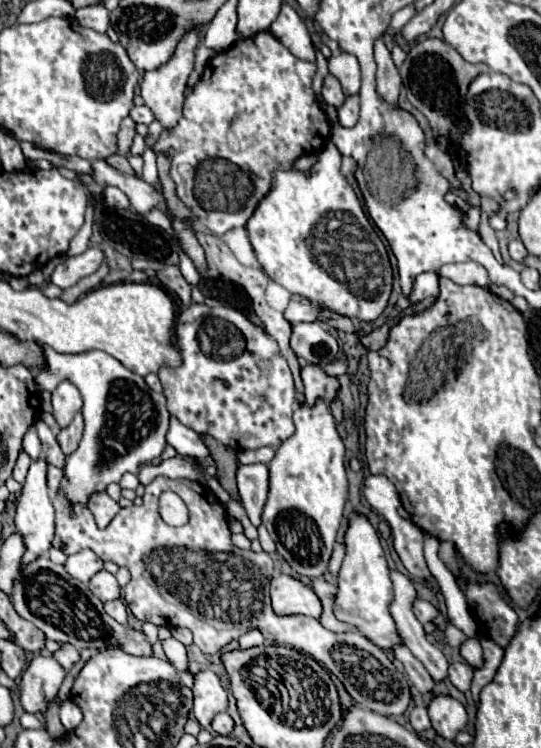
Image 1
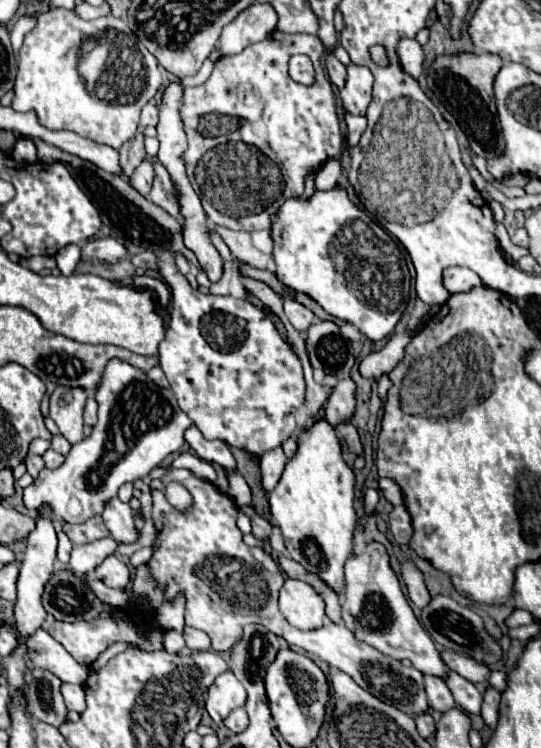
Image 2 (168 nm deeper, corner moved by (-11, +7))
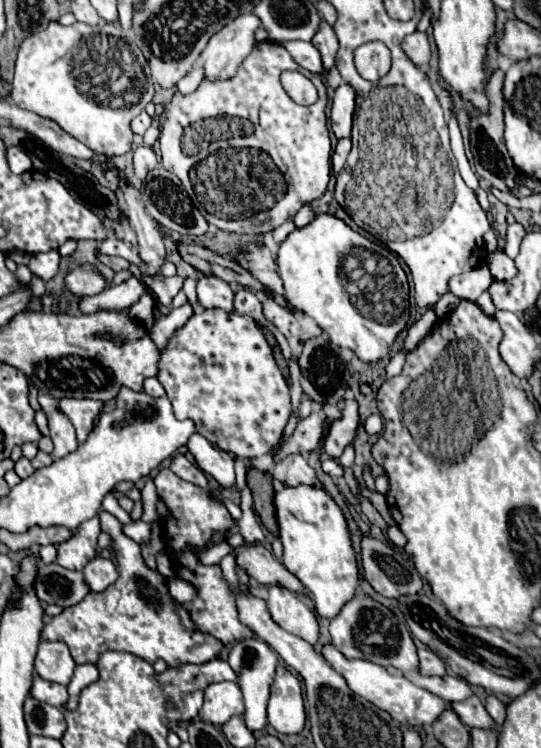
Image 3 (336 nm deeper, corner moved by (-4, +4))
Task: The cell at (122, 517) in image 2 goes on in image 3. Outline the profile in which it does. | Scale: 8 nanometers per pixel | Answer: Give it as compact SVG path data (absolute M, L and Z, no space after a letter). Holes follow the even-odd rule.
M100 510L98 518L102 530L112 538L120 576L114 586L98 594L88 594L76 606L70 606L62 614L54 616L44 626L42 640L64 642L70 648L76 664L96 662L106 650L130 652L150 664L162 658L168 662L168 666L180 666L186 662L202 664L204 660L216 658L222 644L208 634L198 634L196 628L192 628L188 610L170 600L164 576L144 564L140 556L140 544L122 532L122 524L110 512Z

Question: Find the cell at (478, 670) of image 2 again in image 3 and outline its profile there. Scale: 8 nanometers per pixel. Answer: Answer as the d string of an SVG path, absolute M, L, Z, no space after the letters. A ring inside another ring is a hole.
M422 648L418 650L420 656L420 672L424 676L444 676L446 674L446 664L442 658L438 658L432 650Z

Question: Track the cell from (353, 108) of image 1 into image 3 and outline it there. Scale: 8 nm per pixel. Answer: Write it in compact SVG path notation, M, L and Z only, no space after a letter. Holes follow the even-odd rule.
M350 138L338 140L338 144L336 144L336 148L334 148L334 154L332 154L332 170L334 170L334 174L338 174L338 172L344 168L346 156L348 156L348 152L350 152L350 146L352 146Z

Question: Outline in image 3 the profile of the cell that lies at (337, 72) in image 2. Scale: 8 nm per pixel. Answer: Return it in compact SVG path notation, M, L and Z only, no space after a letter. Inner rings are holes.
M284 42L284 46L288 48L288 52L292 54L292 58L294 58L302 68L326 76L326 70L324 70L320 52L318 52L310 42Z

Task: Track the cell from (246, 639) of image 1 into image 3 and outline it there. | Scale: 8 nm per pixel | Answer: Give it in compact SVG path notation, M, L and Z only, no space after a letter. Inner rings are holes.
M258 636L240 640L232 646L230 654L228 654L228 664L232 666L232 670L236 672L236 684L240 686L242 694L244 694L244 724L250 732L260 732L266 726L266 704L268 704L268 694L270 694L270 684L272 684L272 676L278 664L278 654Z

